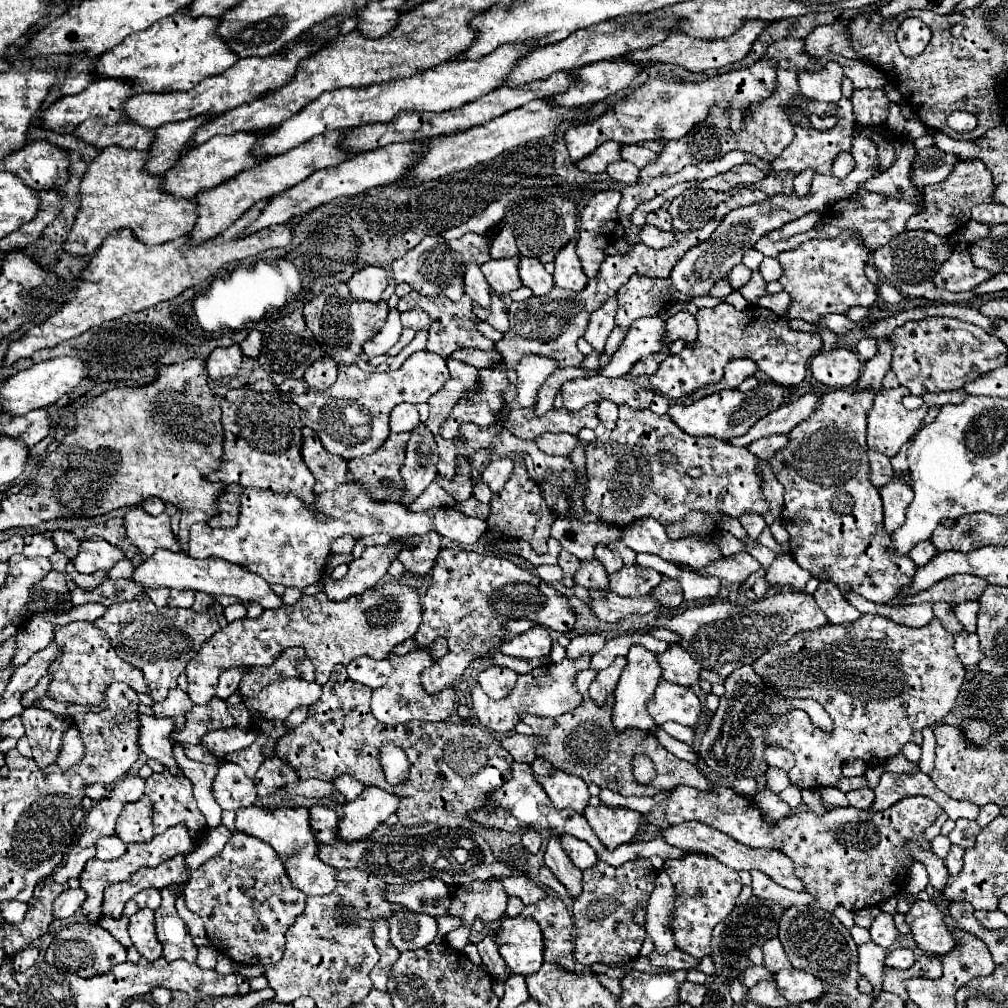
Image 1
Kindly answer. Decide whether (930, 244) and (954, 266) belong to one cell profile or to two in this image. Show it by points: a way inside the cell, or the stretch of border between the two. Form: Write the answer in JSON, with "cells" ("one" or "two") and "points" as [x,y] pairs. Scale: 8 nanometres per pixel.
{"cells":"two","points":[[951,251],[950,257],[937,269],[937,273],[933,277],[933,285],[952,292],[970,292]]}

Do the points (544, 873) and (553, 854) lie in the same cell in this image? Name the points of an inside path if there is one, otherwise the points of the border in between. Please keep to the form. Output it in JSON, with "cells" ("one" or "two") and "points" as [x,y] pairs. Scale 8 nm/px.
{"cells":"two","points":[[544,864],[557,877],[558,882],[561,882],[562,886],[565,886],[565,889],[569,891],[571,898]]}

